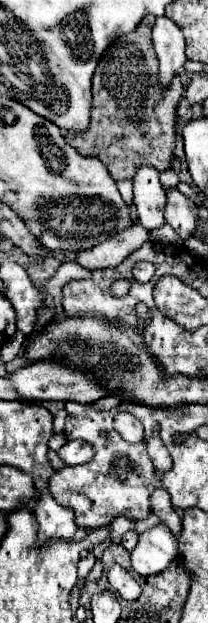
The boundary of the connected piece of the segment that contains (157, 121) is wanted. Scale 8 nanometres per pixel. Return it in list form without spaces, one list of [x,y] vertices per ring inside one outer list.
[[[145,16],[141,24],[125,36],[119,36],[101,56],[93,74],[93,100],[91,100],[91,122],[87,132],[69,132],[67,144],[79,150],[83,156],[97,156],[111,172],[113,180],[131,180],[141,164],[151,164],[157,170],[171,168],[175,148],[175,126],[177,126],[177,104],[183,96],[179,74],[173,76],[167,88],[159,82],[159,60],[151,44],[151,28],[155,18]]]

